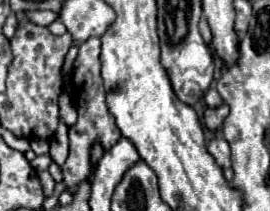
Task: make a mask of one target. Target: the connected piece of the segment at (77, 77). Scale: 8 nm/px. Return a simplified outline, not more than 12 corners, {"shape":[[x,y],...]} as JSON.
{"shape":[[101,40],[79,46],[77,122],[61,166],[67,191],[92,175],[90,149],[121,134],[105,104]]}

